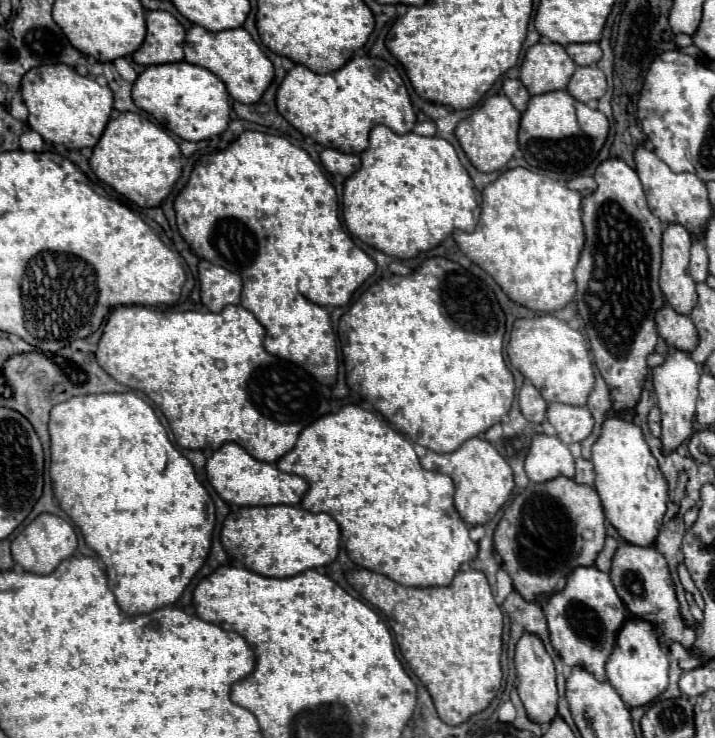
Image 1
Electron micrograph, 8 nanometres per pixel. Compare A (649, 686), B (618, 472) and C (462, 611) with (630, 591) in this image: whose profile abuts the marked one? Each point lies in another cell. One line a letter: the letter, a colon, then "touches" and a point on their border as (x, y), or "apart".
A: touches (642, 620)
B: touches (637, 544)
C: apart

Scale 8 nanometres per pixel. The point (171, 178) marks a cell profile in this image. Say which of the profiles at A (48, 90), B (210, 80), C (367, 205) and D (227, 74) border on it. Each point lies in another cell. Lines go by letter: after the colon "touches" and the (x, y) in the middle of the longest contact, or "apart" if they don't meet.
A: touches (103, 132)
B: touches (159, 126)
C: apart
D: apart

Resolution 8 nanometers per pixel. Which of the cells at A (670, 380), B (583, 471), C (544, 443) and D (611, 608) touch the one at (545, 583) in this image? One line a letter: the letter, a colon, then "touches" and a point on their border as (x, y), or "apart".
A: apart
B: touches (580, 484)
C: touches (552, 478)
D: touches (566, 581)

